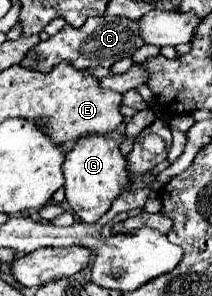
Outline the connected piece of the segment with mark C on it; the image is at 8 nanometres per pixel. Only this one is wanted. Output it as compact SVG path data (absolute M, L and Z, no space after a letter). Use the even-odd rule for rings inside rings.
M91 17L79 29L65 25L57 35L39 41L39 45L35 45L35 49L31 49L31 53L27 53L27 57L23 57L19 65L25 69L35 69L39 73L49 73L61 61L71 63L75 69L109 67L123 57L131 57L131 53L141 45L143 41L137 33L137 21L129 21L123 17Z

